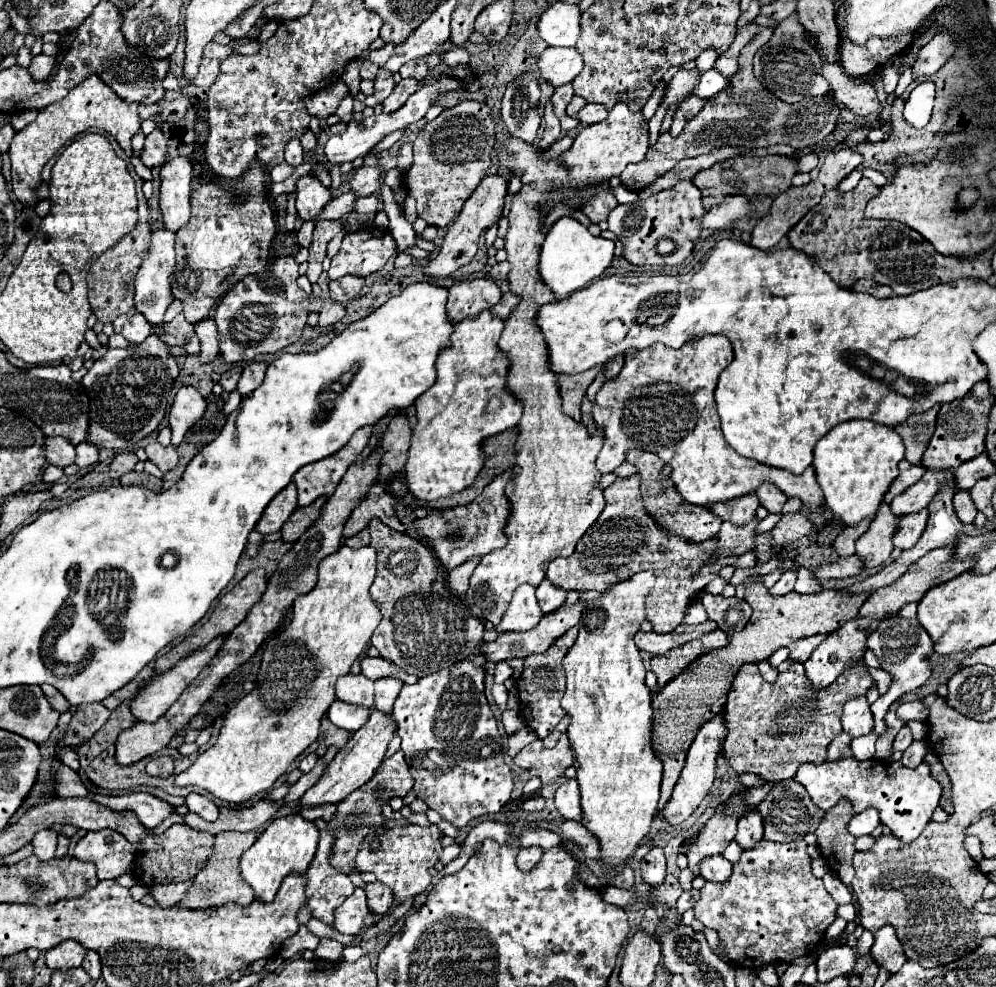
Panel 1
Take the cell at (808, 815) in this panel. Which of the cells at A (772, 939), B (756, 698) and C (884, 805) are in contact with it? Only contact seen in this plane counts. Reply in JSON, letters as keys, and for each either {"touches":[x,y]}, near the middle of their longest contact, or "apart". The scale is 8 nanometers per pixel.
{"A":{"touches":[781,842]},"B":{"touches":[785,779]},"C":{"touches":[808,794]}}

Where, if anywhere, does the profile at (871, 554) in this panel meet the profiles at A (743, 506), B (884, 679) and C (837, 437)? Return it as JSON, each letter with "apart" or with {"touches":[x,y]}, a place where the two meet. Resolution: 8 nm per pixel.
{"A":"apart","B":"apart","C":{"touches":[877,509]}}

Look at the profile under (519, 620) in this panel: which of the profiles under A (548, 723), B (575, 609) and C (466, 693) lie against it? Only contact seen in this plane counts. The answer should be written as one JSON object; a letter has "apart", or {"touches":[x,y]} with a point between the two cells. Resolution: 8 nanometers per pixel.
{"A":"apart","B":{"touches":[523,630]},"C":"apart"}

